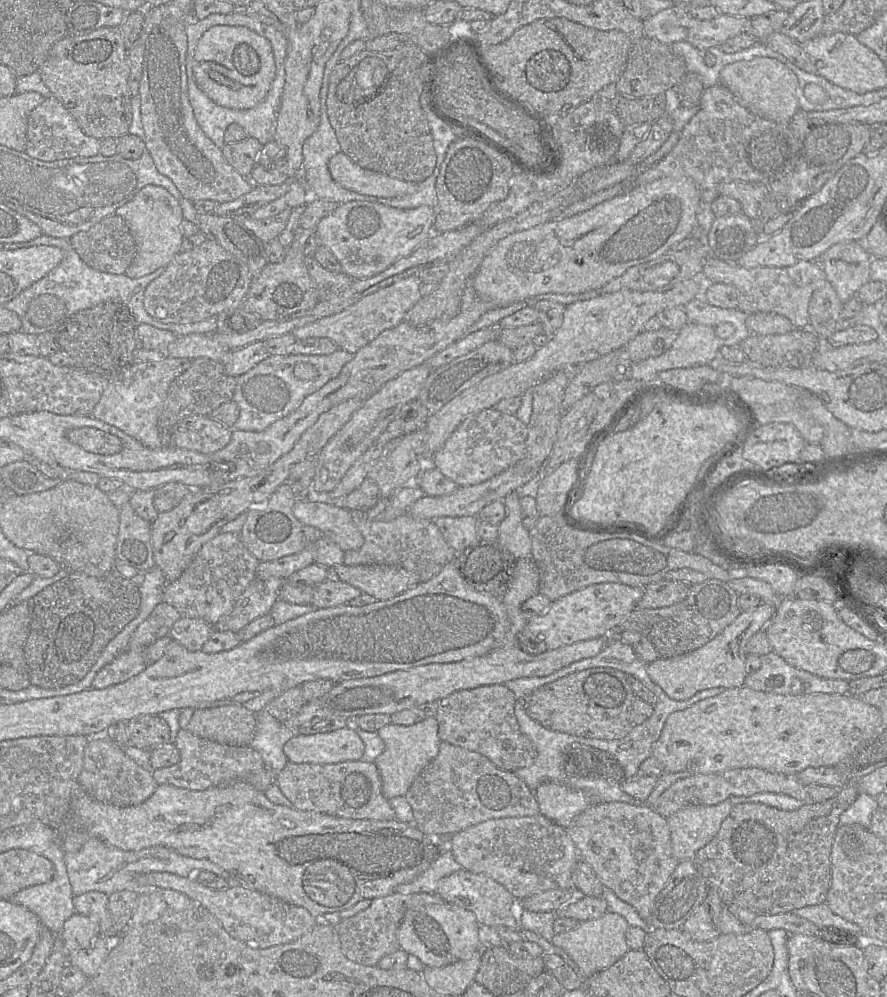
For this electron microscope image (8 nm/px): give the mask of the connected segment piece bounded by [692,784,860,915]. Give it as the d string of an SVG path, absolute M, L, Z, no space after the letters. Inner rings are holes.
M846 784L839 789L837 795L825 802L814 802L805 804L795 811L780 810L775 807L760 803L744 803L732 807L731 812L721 824L716 836L704 847L702 847L692 858L695 867L700 875L704 878L709 890L715 890L724 905L736 903L758 914L776 915L806 906L817 905L826 902L827 894L831 885L831 851L835 839L837 828L840 823L841 814L853 804L860 790L858 784Z

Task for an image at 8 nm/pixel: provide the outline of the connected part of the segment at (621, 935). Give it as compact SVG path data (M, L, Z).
M607 912L599 918L580 922L570 931L555 933L551 942L565 951L578 973L588 979L592 974L614 964L630 949L626 942L628 927L621 915Z

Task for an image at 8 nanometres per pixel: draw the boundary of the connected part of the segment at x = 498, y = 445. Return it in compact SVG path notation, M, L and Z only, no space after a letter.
M484 409L464 420L450 435L431 464L458 486L482 483L508 469L526 455L527 427L515 415Z

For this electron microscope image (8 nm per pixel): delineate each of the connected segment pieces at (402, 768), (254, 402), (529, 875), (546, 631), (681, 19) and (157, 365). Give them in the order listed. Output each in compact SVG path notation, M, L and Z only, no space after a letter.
M428 717L409 726L389 723L377 731L384 742L384 751L376 758L381 782L382 794L387 800L404 796L417 776L435 759L439 752L438 722L435 717Z
M338 349L335 352L329 355L301 355L301 354L291 354L291 355L271 355L267 359L261 361L248 372L242 374L241 376L237 377L236 387L233 395L233 401L237 404L239 408L239 417L234 424L235 430L243 430L243 431L253 431L253 432L260 432L267 429L272 423L275 421L287 416L295 409L299 407L299 405L303 402L303 400L318 391L322 386L324 386L328 381L335 378L339 375L342 368L345 364L352 360L354 354L351 354L343 349Z
M543 814L490 819L461 830L450 838L450 852L463 869L484 874L503 885L517 900L552 889L572 888L572 873L580 859L567 831Z
M621 583L586 586L552 601L545 614L529 618L519 632L519 646L527 653L539 654L579 641L611 636L623 620L637 608L642 596L643 588Z
M674 4L643 21L644 35L664 44L686 41L699 49L720 46L727 39L747 32L750 18L720 13L716 18L699 20L690 16L684 5Z
M166 357L160 362L131 363L105 381L99 402L91 416L114 426L149 449L162 447L158 421L171 384L189 368L191 359Z

